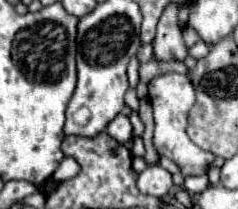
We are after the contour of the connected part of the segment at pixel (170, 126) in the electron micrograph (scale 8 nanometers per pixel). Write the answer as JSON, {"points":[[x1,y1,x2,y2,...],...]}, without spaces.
{"points":[[164,73,154,77,148,83,148,99,152,103,154,109,154,147,160,155,170,157,182,171,184,177,188,175,202,175,206,173,206,165,210,161,214,161,212,153,206,153,204,149,200,149,198,145,194,145,190,141,190,137,186,135,186,119,188,119,188,111,194,105,194,87,190,83,190,79,186,75,180,73]]}

